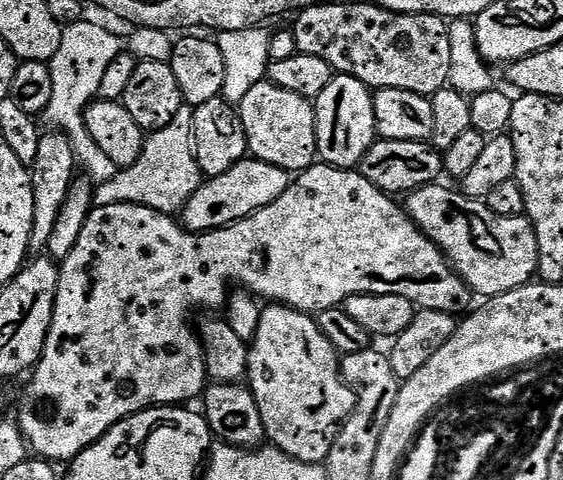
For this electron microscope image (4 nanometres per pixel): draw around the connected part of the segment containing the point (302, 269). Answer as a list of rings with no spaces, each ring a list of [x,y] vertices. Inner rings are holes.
[[[319,161],[308,167],[307,170],[298,172],[297,178],[291,182],[289,189],[285,189],[285,193],[281,193],[281,197],[277,197],[277,201],[273,201],[273,205],[255,211],[247,219],[239,219],[236,223],[222,227],[220,231],[202,233],[189,231],[184,228],[178,218],[163,215],[159,211],[141,205],[126,203],[125,205],[95,207],[88,213],[88,219],[85,221],[84,228],[81,229],[81,235],[77,237],[76,245],[69,250],[69,255],[61,262],[51,328],[47,334],[41,357],[30,372],[29,378],[31,380],[27,383],[27,392],[19,399],[17,422],[28,448],[40,459],[70,461],[77,457],[82,450],[88,449],[89,446],[98,441],[107,430],[117,425],[123,418],[153,407],[187,405],[191,403],[190,399],[198,400],[208,386],[209,376],[207,358],[203,356],[203,344],[199,342],[193,323],[191,327],[191,311],[197,310],[198,307],[204,307],[207,313],[215,313],[218,312],[215,311],[218,307],[219,310],[226,308],[229,292],[232,290],[231,283],[236,283],[234,285],[236,288],[246,289],[260,300],[282,303],[285,307],[292,307],[308,313],[318,313],[346,304],[347,299],[354,295],[380,295],[381,293],[409,297],[409,301],[413,301],[416,308],[425,311],[440,311],[453,316],[458,316],[459,311],[466,312],[472,306],[473,292],[471,288],[455,272],[455,268],[447,262],[447,256],[444,255],[441,248],[411,220],[411,216],[407,214],[406,210],[400,204],[398,207],[394,201],[396,200],[390,194],[370,184],[358,170],[331,167],[328,163]]]

